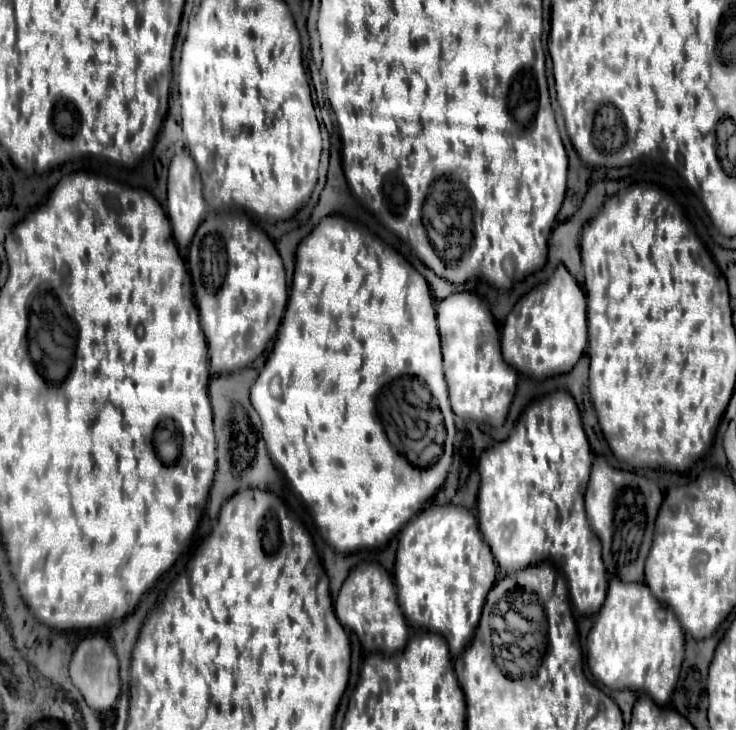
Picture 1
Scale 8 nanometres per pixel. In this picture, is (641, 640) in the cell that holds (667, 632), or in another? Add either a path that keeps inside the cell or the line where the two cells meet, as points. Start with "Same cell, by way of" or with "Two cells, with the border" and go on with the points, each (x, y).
Same cell, by way of (654, 637)

